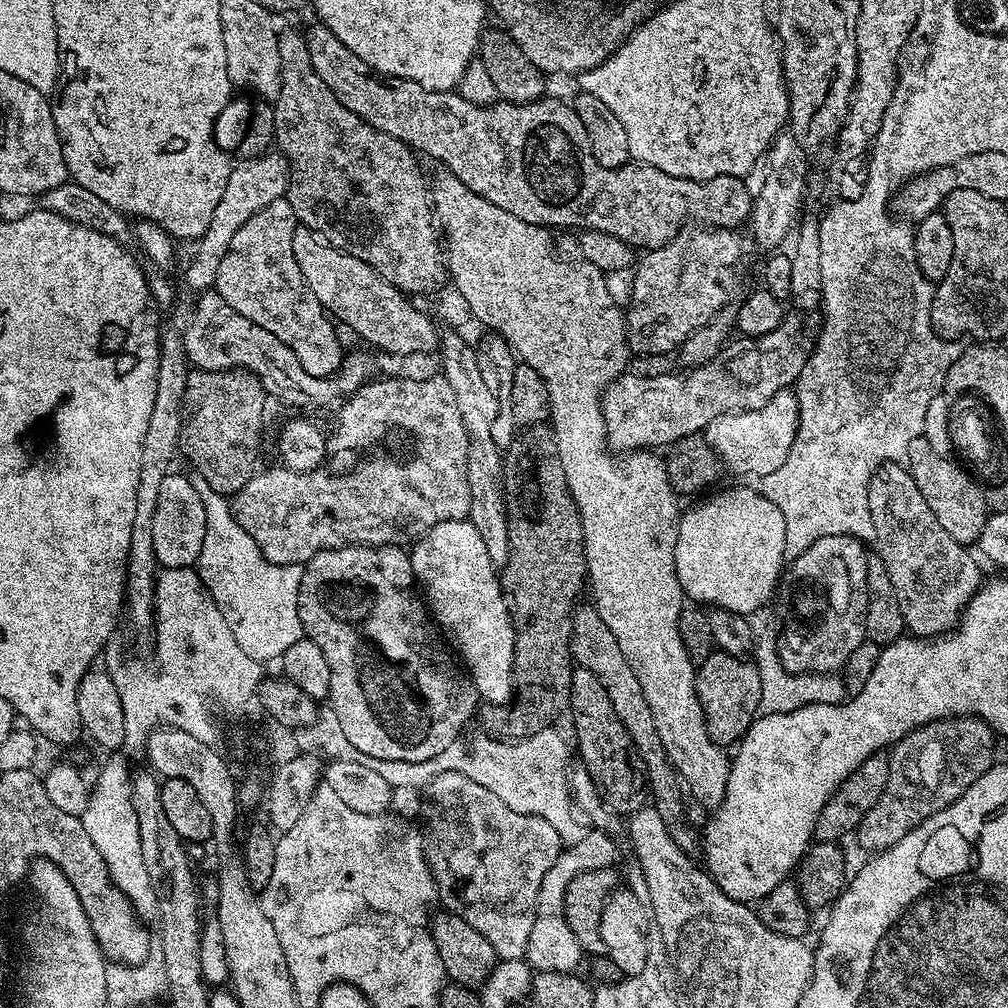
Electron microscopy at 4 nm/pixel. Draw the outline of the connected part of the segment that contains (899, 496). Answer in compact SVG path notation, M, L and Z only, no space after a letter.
M903 463L883 464L872 475L868 487L870 502L870 519L874 521L875 555L882 558L882 566L886 566L886 574L890 574L890 582L894 585L894 594L898 597L898 606L902 610L905 629L916 638L935 638L952 631L960 623L964 607L972 601L974 594L982 586L980 568L976 565L977 557L971 556L969 549L963 544L954 542L946 529L934 518L934 510L926 506L926 498L914 486L914 478L908 473Z

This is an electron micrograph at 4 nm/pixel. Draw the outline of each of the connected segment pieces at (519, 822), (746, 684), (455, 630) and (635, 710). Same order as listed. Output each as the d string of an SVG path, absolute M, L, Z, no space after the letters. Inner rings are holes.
M442 772L434 774L432 779L423 785L423 792L424 797L416 804L416 812L420 815L420 824L418 823L420 845L422 846L424 861L427 862L428 869L432 871L432 877L436 883L436 894L439 903L447 911L454 913L458 918L462 918L462 922L467 922L469 926L474 926L474 930L478 930L478 934L482 934L482 938L486 938L486 942L490 942L490 946L494 946L500 960L521 959L526 946L530 942L530 926L534 926L538 890L542 886L542 878L546 878L546 870L550 870L550 866L554 866L554 862L560 857L562 835L549 822L530 814L520 814L509 801L508 804L504 801L506 799L503 795L492 793L486 786L479 785L478 782L471 781L470 778L466 778L460 773Z
M713 650L706 659L699 661L696 669L696 693L706 718L706 730L715 744L738 745L758 717L763 678L759 676L757 665L749 660L743 656L731 656Z
M471 519L438 522L411 545L412 572L416 575L419 591L426 601L426 607L435 627L454 649L455 655L459 657L468 675L472 677L472 685L476 687L477 697L483 703L485 700L488 704L504 706L512 698L515 631L512 629L510 604L506 599L506 592L504 596L505 589L502 587L498 568L492 565L492 556L488 553L488 544L484 540L487 540L485 533L479 532L472 525Z
M581 603L572 613L570 650L573 661L583 671L594 674L602 682L606 694L610 694L610 706L614 706L614 712L618 714L626 734L630 734L632 745L636 749L663 749L664 743L658 734L654 714L650 714L650 702L646 702L646 694L642 694L642 686L638 686L638 678L630 662L626 662L626 654L622 654L622 649L618 647L614 634L610 634L610 626L602 622L602 614L598 614L598 610L591 603L584 603Z

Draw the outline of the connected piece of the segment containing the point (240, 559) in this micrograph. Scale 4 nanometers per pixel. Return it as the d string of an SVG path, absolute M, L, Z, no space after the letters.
M208 498L204 501L206 530L205 538L202 541L201 556L196 560L195 569L200 573L200 581L206 586L206 590L214 598L215 604L222 612L223 618L226 619L226 624L230 627L231 633L234 634L235 641L238 642L240 648L254 657L255 660L261 662L269 662L268 660L279 659L290 645L294 644L298 639L302 638L303 628L301 626L301 616L298 614L298 590L302 582L302 567L298 564L271 564L263 554L260 553L260 548L254 542L254 538L250 538L250 534L236 521L232 514L231 503L224 498Z

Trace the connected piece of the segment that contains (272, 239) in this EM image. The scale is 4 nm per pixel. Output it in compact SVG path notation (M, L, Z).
M287 198L270 202L270 206L258 210L258 214L254 214L254 218L250 218L221 251L221 266L218 267L214 291L227 304L234 306L234 310L238 310L242 318L250 318L250 322L262 326L262 330L270 330L270 334L274 334L278 342L290 346L298 362L302 362L302 370L306 370L306 374L331 378L340 369L346 349L340 345L340 340L332 329L333 321L318 298L314 296L313 290L310 290L298 262L295 261L293 243L298 238L296 228L298 229L298 221Z

